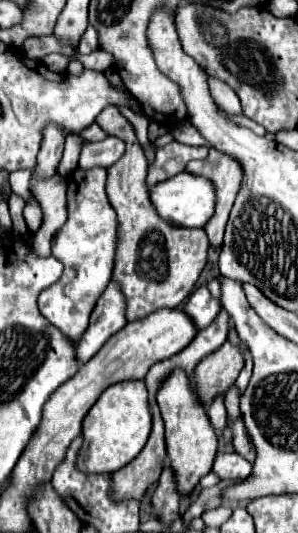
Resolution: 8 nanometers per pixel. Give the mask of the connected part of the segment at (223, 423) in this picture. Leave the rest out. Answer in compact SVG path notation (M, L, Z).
M219 395L209 407L207 407L207 413L209 413L209 421L215 429L225 429L227 427L227 411L225 411L225 405L223 405L223 395Z

